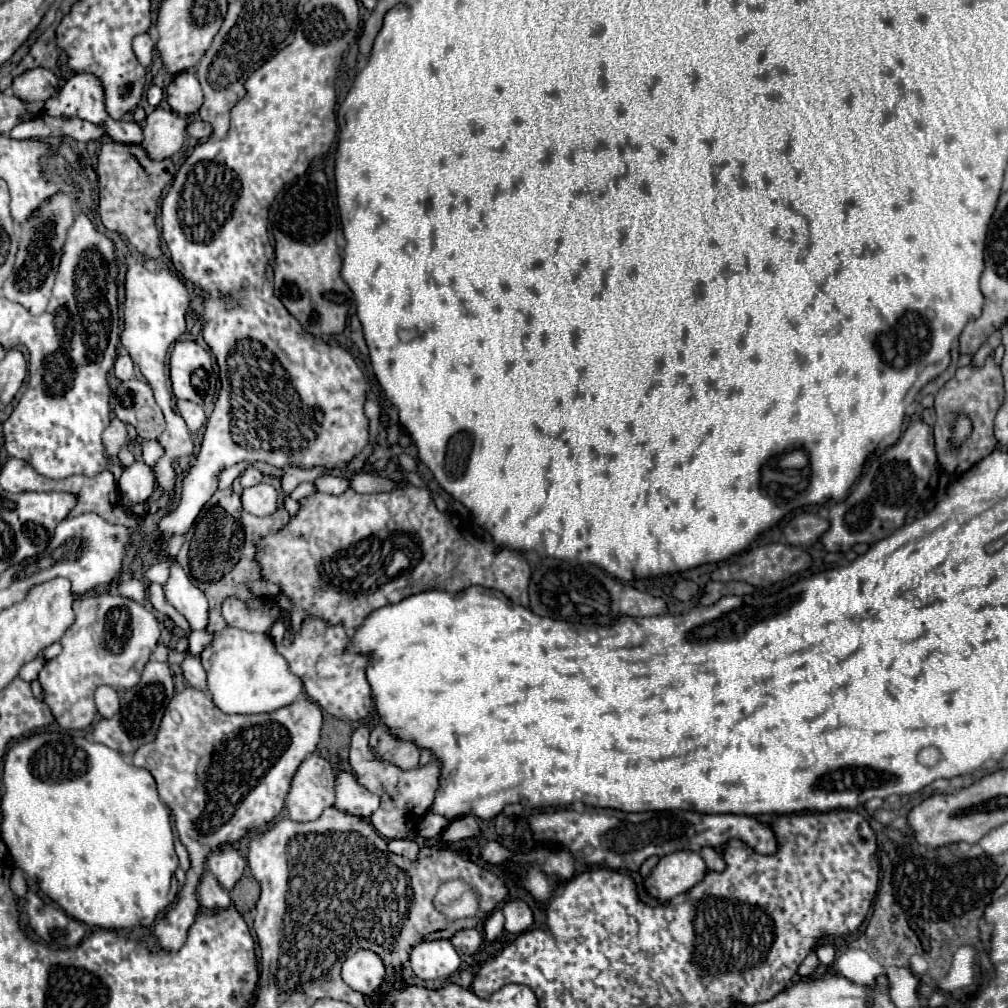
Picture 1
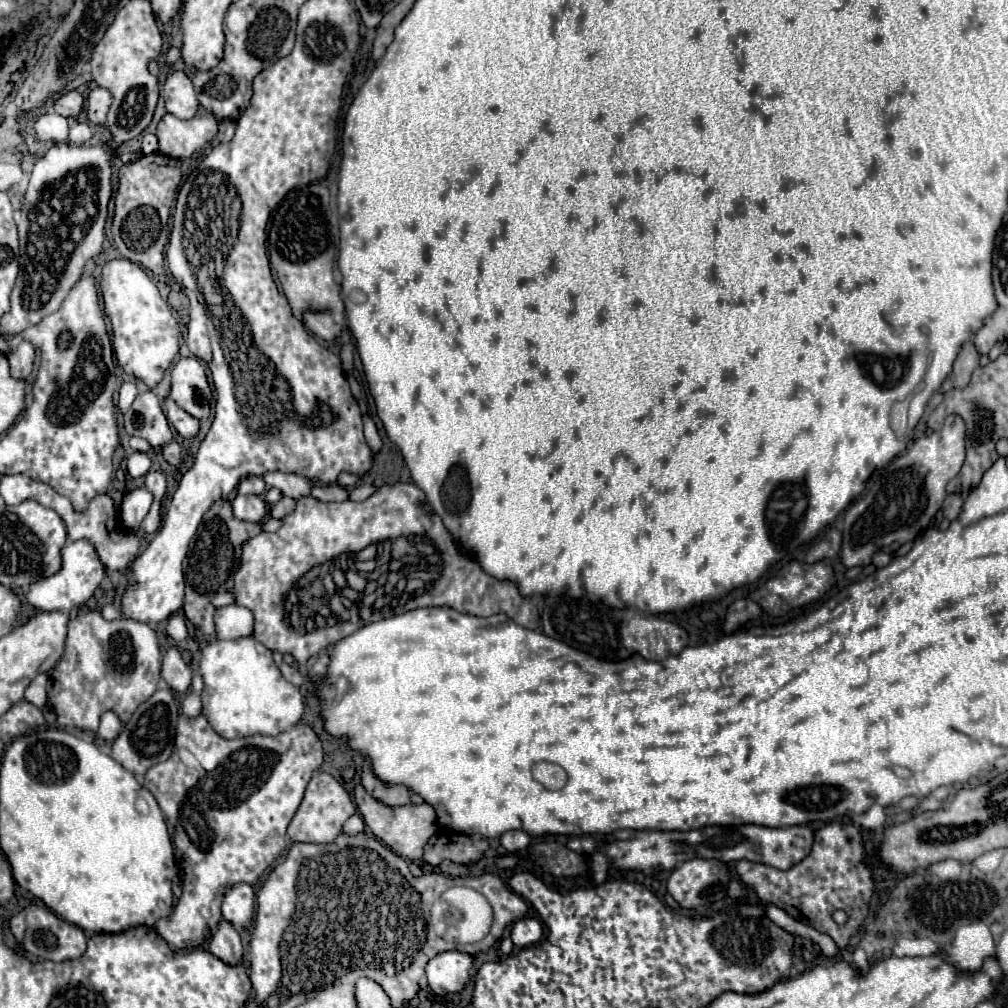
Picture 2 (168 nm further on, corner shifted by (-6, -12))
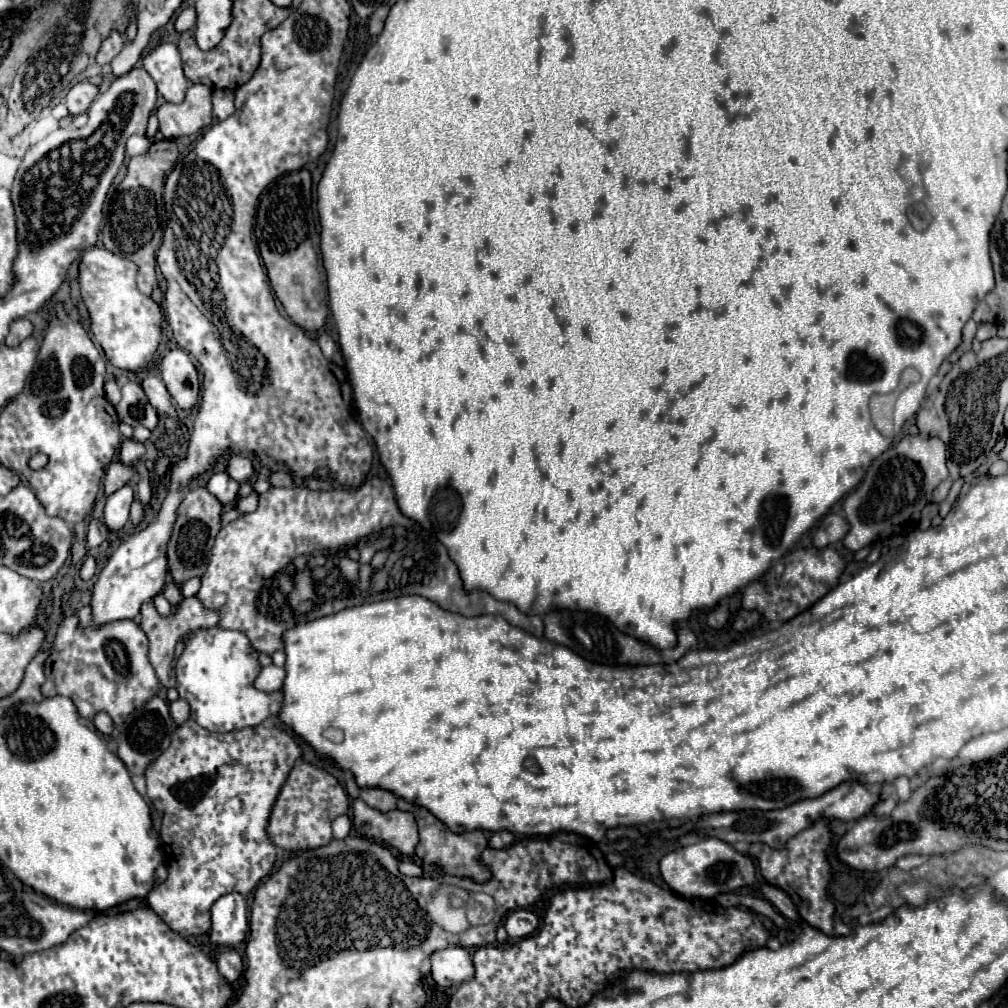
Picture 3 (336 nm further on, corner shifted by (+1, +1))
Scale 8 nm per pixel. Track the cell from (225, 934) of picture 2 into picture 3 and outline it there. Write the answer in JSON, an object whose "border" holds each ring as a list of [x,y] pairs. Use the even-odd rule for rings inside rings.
{"border":[[[220,947],[216,949],[216,963],[220,973],[234,983],[240,975],[242,975],[242,957],[238,955],[238,951],[234,947]]]}

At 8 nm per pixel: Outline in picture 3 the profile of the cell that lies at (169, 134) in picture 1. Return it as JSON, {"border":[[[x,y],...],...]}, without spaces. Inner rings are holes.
{"border":[[[192,85],[180,105],[164,103],[156,109],[160,133],[164,139],[178,139],[198,133],[212,123],[212,89],[206,85]]]}

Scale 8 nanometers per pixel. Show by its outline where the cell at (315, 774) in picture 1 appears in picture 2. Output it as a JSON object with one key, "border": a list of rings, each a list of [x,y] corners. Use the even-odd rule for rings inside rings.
{"border":[[[315,772],[311,776],[311,782],[307,784],[305,796],[301,806],[297,808],[287,834],[291,838],[291,842],[311,842],[311,844],[331,844],[339,834],[341,834],[341,826],[343,822],[353,816],[357,812],[355,804],[351,802],[351,796],[347,794],[347,790],[331,776],[325,772]]]}

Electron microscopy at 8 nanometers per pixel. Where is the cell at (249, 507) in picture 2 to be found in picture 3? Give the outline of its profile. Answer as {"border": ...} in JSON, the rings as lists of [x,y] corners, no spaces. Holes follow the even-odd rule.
{"border":[[[216,471],[208,481],[208,491],[216,495],[224,505],[228,505],[228,503],[236,503],[240,483],[232,481],[232,477],[228,477],[226,471]]]}

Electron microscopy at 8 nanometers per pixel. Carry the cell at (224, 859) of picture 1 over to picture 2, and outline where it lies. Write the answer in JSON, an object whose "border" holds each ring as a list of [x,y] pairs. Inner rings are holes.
{"border":[[[247,884],[233,886],[223,898],[223,918],[231,922],[237,930],[243,930],[251,924],[255,908],[255,892]]]}

